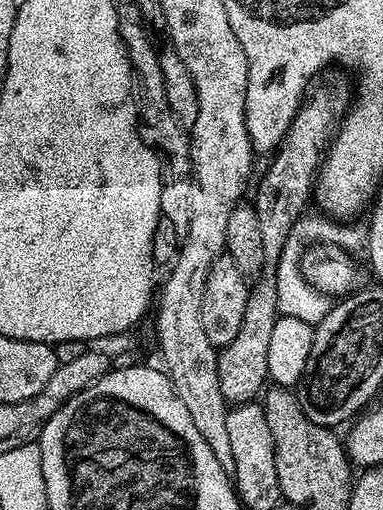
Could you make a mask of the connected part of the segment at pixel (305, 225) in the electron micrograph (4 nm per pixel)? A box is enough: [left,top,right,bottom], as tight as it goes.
[274,215,362,327]

